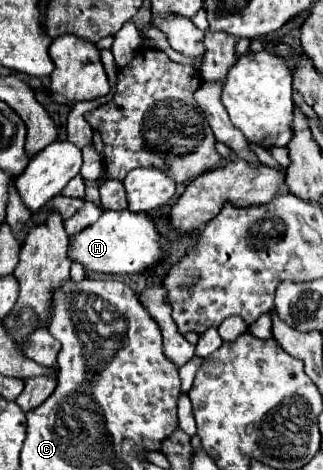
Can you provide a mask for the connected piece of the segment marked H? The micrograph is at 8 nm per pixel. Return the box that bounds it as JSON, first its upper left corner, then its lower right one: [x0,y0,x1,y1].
[70,211,168,275]

